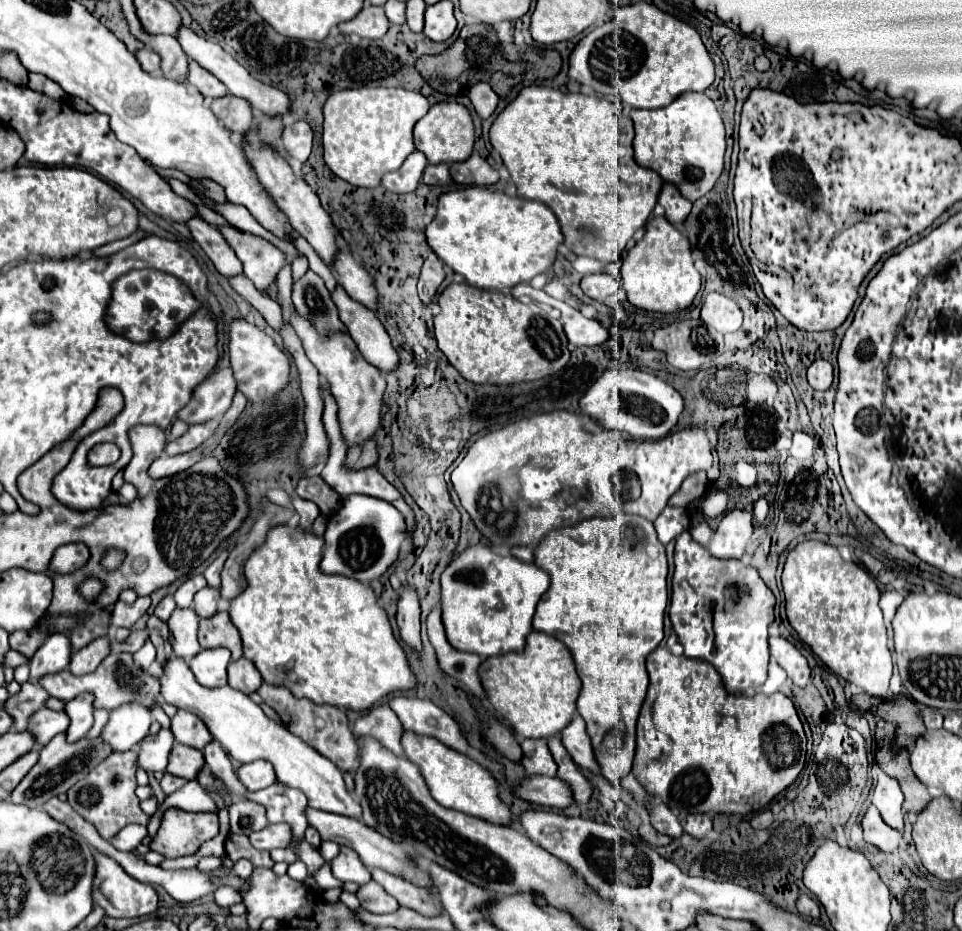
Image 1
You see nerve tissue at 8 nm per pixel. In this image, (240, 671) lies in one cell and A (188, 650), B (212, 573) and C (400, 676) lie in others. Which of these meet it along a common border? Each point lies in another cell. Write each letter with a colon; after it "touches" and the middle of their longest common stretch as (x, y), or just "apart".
A: apart
B: apart
C: touches (254, 666)

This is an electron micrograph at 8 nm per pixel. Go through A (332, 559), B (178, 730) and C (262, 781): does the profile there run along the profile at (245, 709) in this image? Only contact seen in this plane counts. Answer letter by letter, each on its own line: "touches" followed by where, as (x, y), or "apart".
A: apart
B: touches (200, 720)
C: touches (265, 761)

